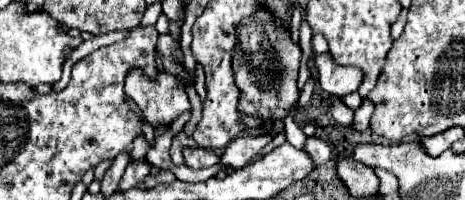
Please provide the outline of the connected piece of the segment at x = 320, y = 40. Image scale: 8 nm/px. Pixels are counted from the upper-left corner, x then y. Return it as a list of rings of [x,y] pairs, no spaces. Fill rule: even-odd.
[[[313,34],[313,38],[311,38],[311,50],[313,50],[311,60],[315,60],[315,56],[327,52],[327,40],[323,38],[323,34]]]

